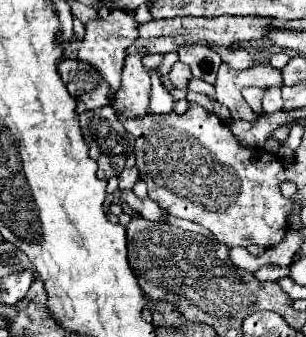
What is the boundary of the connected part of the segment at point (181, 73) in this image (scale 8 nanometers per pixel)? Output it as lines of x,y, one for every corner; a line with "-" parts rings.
176,61
174,67
172,67
172,71
170,71
170,81
172,81
178,89
186,89
186,83
188,83
190,77
192,77
190,67
184,65
182,61

